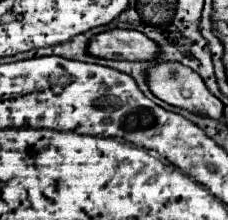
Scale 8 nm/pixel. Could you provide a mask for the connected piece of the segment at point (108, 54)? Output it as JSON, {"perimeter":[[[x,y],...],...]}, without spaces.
{"perimeter":[[[106,30],[90,38],[86,52],[108,60],[154,60],[154,42],[134,30]]]}

